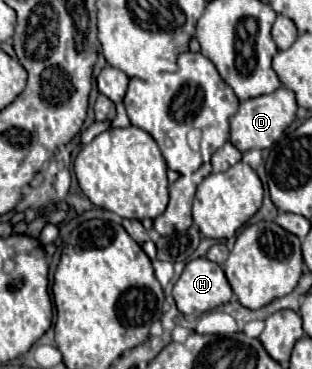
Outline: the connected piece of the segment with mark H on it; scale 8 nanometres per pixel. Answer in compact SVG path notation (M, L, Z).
M207 257L189 261L173 287L173 299L183 315L201 315L231 299L233 291L221 265Z

